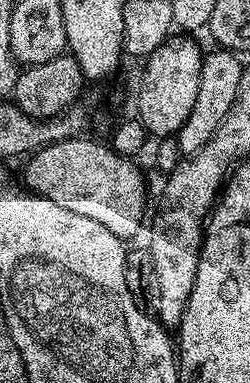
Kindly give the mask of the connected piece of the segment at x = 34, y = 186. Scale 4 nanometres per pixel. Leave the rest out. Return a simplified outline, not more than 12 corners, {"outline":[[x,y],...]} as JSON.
{"outline":[[61,140],[24,161],[24,187],[129,242],[145,180],[108,143]]}

